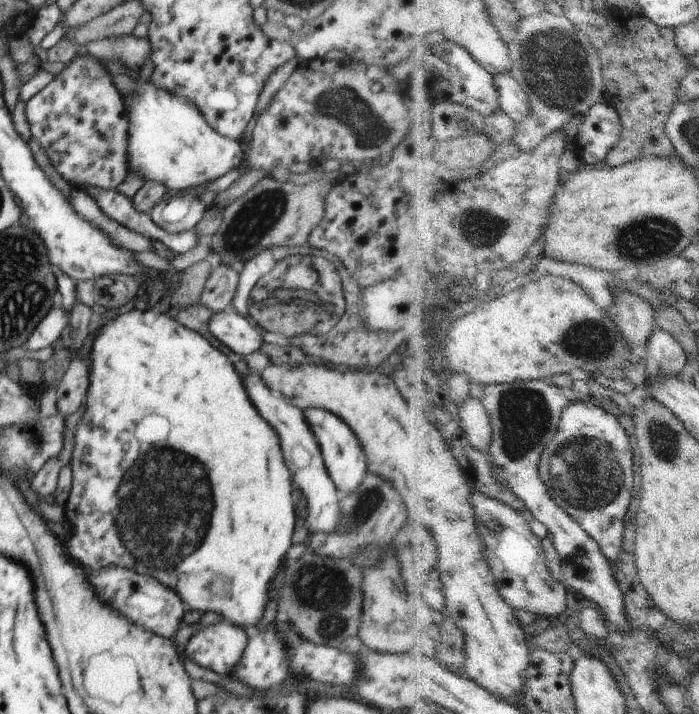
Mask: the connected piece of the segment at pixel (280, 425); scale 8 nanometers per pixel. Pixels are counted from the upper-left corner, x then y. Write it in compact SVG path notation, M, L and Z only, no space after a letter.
M259 373L248 374L244 378L244 382L246 382L246 392L248 392L252 404L256 406L260 416L276 430L276 434L280 438L280 446L282 446L282 454L284 454L284 464L286 466L290 464L294 484L298 484L298 488L306 494L306 500L308 500L308 522L306 522L306 526L308 530L310 532L330 532L334 530L339 519L338 502L340 500L338 500L334 482L326 474L318 442L316 442L312 430L308 428L302 412L296 406L292 406L284 396L268 390L264 386L264 381Z

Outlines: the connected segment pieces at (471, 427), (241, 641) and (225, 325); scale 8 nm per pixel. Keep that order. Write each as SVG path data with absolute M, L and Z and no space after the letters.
M471 397L460 403L460 415L462 418L462 425L467 432L468 438L471 443L479 450L483 450L491 456L494 461L493 455L491 454L491 444L494 438L494 429L491 421L491 414L488 412L487 406L483 403L483 399Z
M218 622L200 628L181 650L188 660L229 676L247 645L244 627Z
M220 310L208 321L210 332L242 357L258 351L264 344L261 329L255 322L250 322L232 310Z

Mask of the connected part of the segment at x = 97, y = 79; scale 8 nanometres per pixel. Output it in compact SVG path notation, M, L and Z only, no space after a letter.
M78 52L67 67L61 70L40 92L25 102L26 116L31 136L44 148L54 170L76 188L96 186L102 190L118 188L129 172L127 146L129 118L124 96L116 89L107 68L92 55L81 56Z

